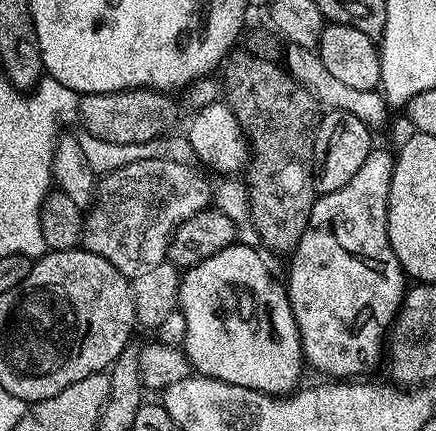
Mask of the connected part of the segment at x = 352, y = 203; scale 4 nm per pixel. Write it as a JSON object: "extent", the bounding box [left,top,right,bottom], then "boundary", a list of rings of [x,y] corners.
{"extent":[287,149,407,381],"boundary":[[[374,149],[369,152],[367,161],[363,161],[363,166],[359,168],[359,173],[343,185],[343,189],[335,189],[335,193],[327,193],[320,196],[313,203],[311,217],[299,245],[291,252],[293,264],[289,267],[289,283],[287,290],[289,293],[289,304],[295,313],[295,325],[299,329],[301,338],[301,354],[304,362],[309,363],[317,371],[322,371],[322,376],[333,381],[349,381],[354,377],[361,377],[364,371],[369,371],[377,362],[382,362],[383,348],[387,343],[389,328],[393,326],[393,318],[397,316],[397,311],[401,308],[401,300],[404,299],[407,290],[407,276],[405,270],[399,265],[395,253],[391,249],[391,241],[387,237],[387,205],[389,204],[389,190],[391,189],[391,173],[393,172],[394,152],[380,151]]]}

